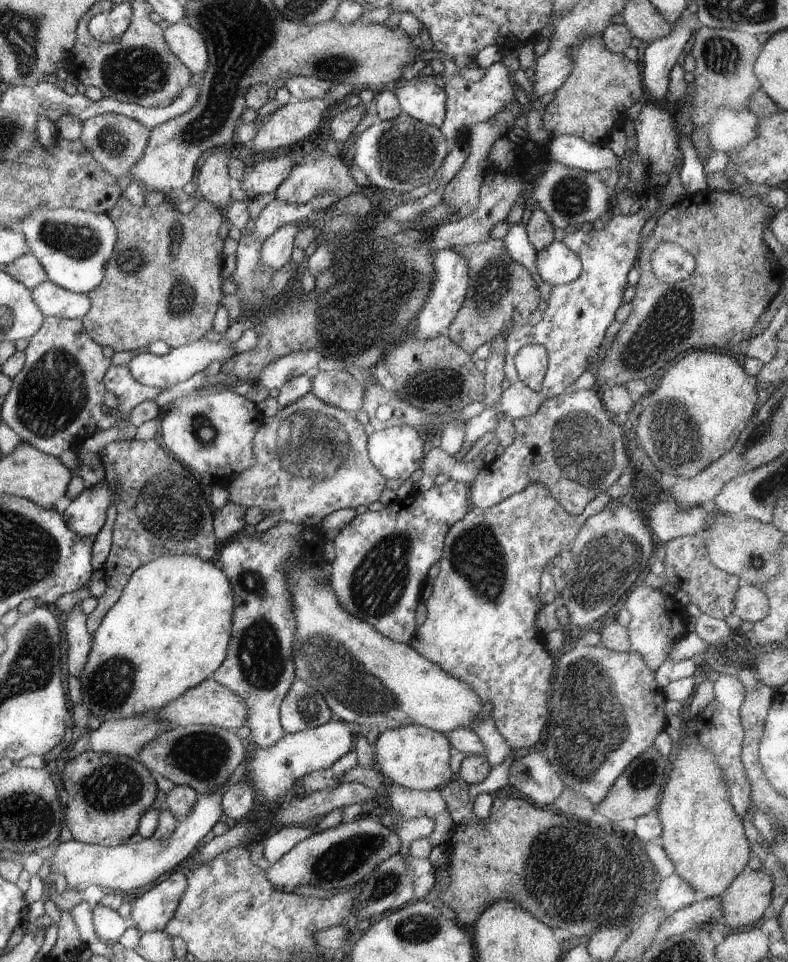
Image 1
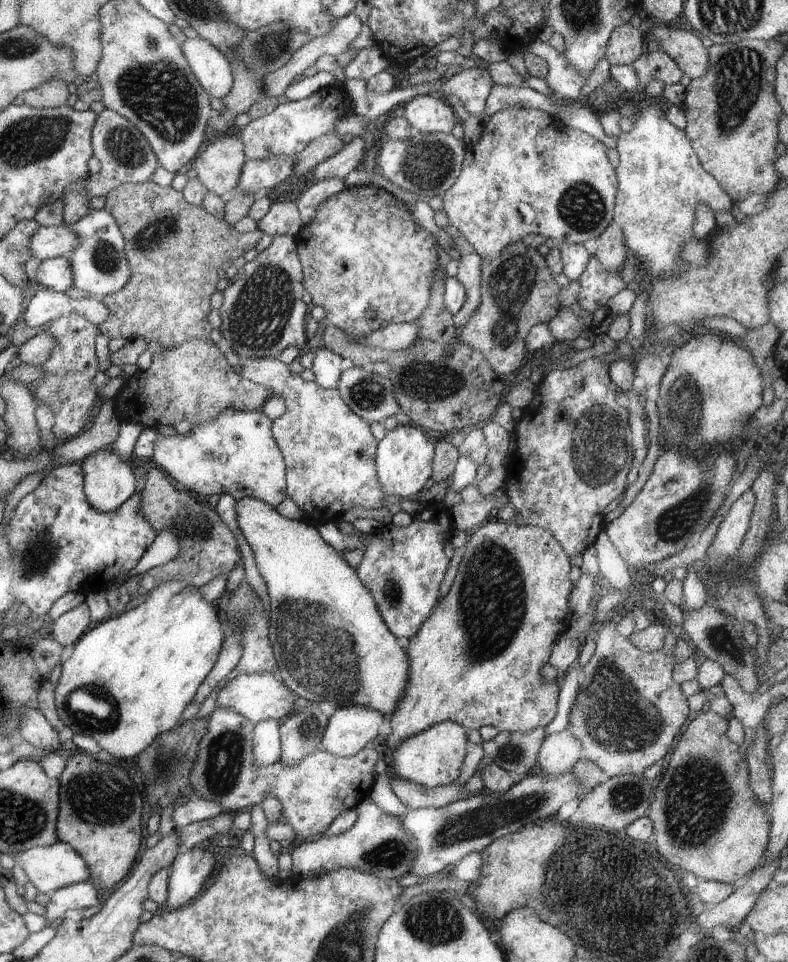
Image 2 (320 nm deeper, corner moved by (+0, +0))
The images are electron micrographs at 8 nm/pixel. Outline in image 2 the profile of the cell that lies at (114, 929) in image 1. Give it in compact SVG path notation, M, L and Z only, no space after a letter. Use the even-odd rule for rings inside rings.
M84 881L56 889L51 894L51 900L46 908L45 918L48 924L54 922L56 918L63 918L66 910L76 910L77 908L90 908L97 904L102 904L105 896L93 885L92 881Z

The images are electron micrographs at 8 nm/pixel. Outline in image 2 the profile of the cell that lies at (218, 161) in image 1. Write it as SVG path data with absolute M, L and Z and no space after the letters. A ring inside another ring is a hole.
M230 131L210 139L208 144L201 149L196 160L192 161L190 167L196 170L197 179L209 192L220 197L225 192L230 192L230 190L237 188L240 173L246 161L243 142L237 132Z

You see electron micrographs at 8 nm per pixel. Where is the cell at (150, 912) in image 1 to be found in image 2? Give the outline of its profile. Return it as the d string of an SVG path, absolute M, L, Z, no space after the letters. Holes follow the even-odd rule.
M200 846L180 852L172 861L164 910L179 909L200 896L216 868L214 854Z

